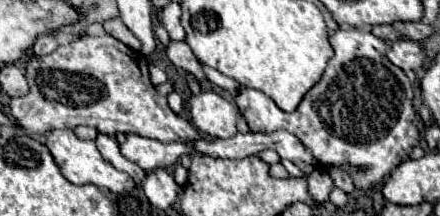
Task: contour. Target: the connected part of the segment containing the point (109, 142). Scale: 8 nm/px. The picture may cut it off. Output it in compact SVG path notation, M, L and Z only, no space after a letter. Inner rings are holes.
M98 135L98 137L96 137L96 147L98 147L98 151L104 155L104 159L108 159L116 169L128 173L136 183L140 183L140 181L144 179L146 173L144 173L140 167L136 167L136 163L124 159L124 155L120 153L118 143L116 143L112 137L108 137L108 135Z

